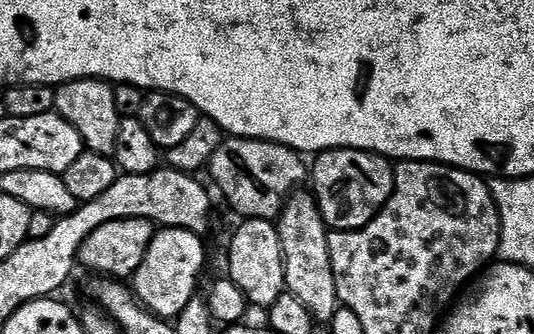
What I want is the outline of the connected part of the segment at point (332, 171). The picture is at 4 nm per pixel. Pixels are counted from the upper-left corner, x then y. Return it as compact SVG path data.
M332 148L329 152L320 153L314 160L317 161L311 164L311 192L330 229L358 232L367 227L389 201L395 168L386 157L358 148Z

